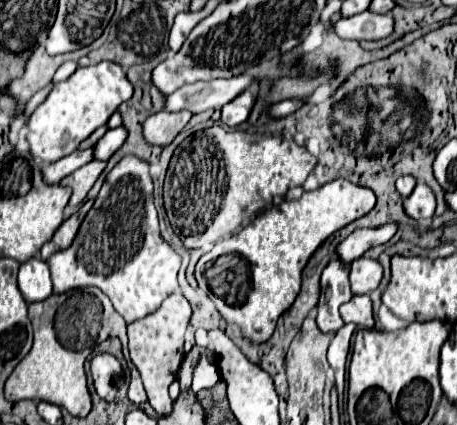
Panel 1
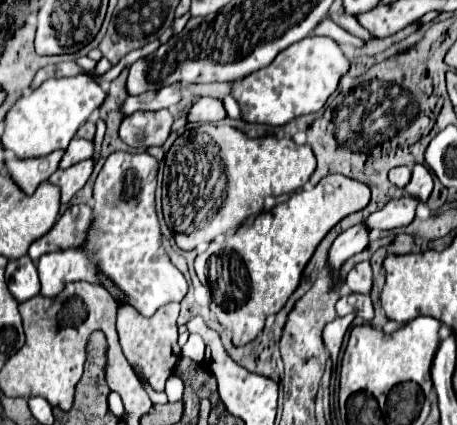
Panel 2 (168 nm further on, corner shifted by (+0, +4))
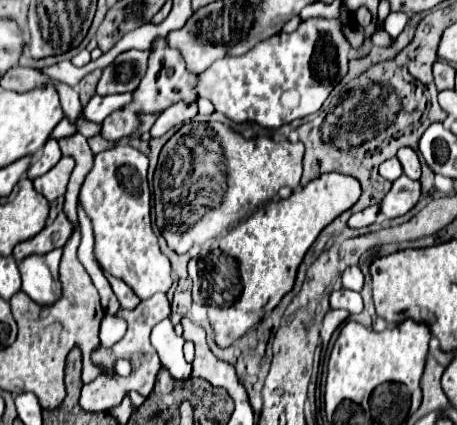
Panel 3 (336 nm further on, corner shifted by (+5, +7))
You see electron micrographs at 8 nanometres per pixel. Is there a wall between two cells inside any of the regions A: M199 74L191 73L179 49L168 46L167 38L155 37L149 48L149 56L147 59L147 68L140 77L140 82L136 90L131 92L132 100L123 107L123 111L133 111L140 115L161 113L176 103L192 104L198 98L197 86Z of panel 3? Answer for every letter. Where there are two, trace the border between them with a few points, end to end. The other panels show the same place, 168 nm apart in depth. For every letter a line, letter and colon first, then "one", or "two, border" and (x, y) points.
A: one

